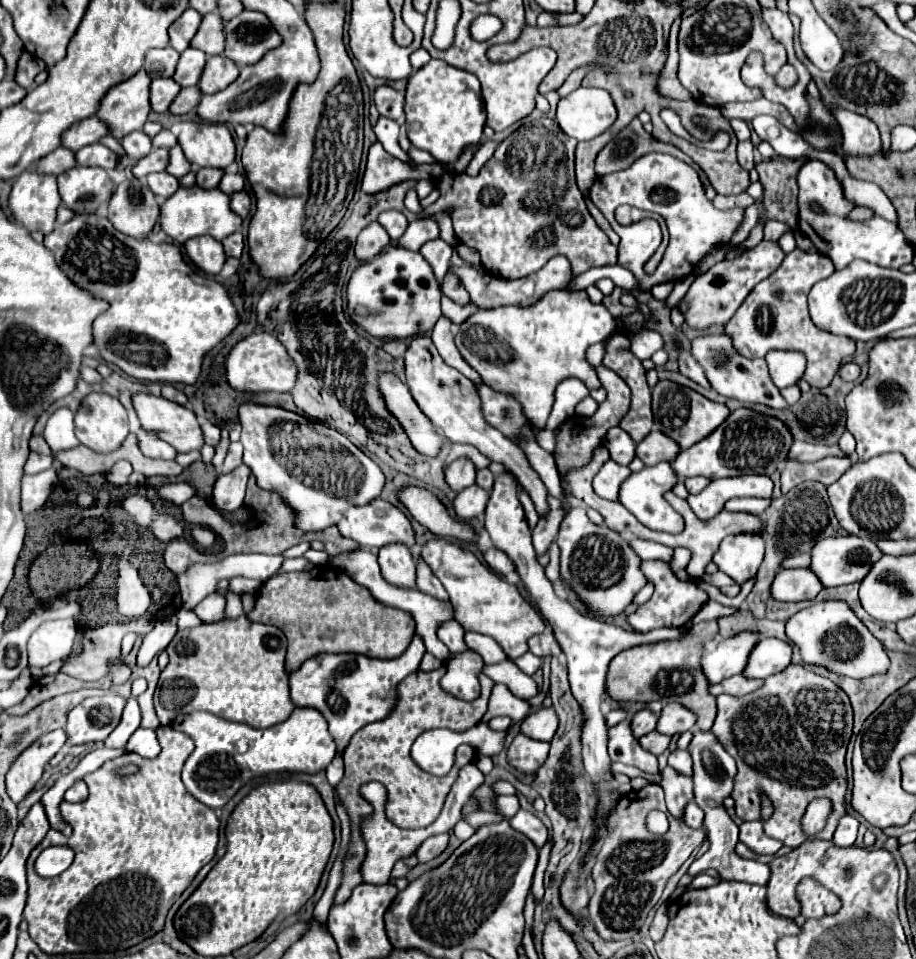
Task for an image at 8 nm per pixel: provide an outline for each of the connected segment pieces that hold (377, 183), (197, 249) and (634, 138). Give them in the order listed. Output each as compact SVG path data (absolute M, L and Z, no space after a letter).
M372 143L368 151L368 163L362 179L364 193L378 193L378 189L390 189L390 185L398 185L398 181L420 181L420 179L436 179L438 173L444 171L444 165L416 165L410 167L400 159L392 157L384 151L382 143Z
M210 235L192 237L184 243L184 247L192 263L210 275L218 275L222 265L226 263L226 253L222 243Z
M634 119L626 129L622 129L616 135L616 139L610 141L598 153L598 157L596 157L596 173L598 175L606 175L606 173L614 173L614 171L628 169L636 159L640 159L642 155L648 155L648 153L668 153L668 155L674 155L674 157L682 159L682 161L697 170L708 199L713 201L716 197L716 191L710 186L706 174L700 167L690 157L684 155L680 149L676 149L674 145L656 141L650 133L644 131L644 127L642 127L642 123L638 119Z

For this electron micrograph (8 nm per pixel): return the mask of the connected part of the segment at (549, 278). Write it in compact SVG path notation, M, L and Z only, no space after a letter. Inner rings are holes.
M552 257L548 261L546 267L542 267L538 273L524 277L524 279L496 279L494 275L482 275L480 271L472 269L472 267L452 267L454 273L458 273L458 277L462 279L466 291L470 295L470 299L480 307L480 309L496 309L498 305L532 305L534 301L538 301L538 297L542 297L546 291L550 289L564 289L570 281L572 281L572 273L570 273L570 265L566 261L566 257Z

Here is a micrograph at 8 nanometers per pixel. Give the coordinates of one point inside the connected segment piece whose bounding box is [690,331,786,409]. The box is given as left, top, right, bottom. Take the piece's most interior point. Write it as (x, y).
(748, 380)

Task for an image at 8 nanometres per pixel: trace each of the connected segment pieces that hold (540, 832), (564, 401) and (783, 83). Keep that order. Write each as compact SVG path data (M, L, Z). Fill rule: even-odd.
M518 811L514 817L508 819L508 823L510 823L512 829L524 833L530 841L534 841L536 847L542 847L546 843L546 839L548 839L548 831L546 831L544 823L536 815L532 815L528 811Z
M566 379L558 385L556 389L556 401L554 401L554 409L548 417L548 423L546 423L545 429L554 430L562 421L566 421L568 417L574 415L574 407L584 399L588 397L590 391L588 387L580 381L580 379Z
M789 63L782 66L782 69L775 75L775 80L780 87L789 88L797 81L797 73Z

